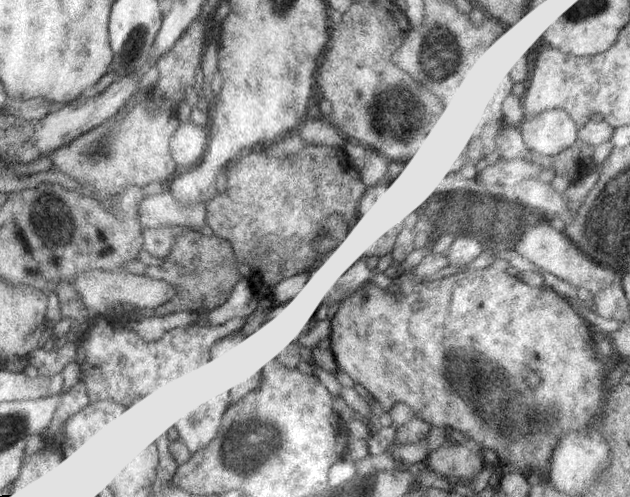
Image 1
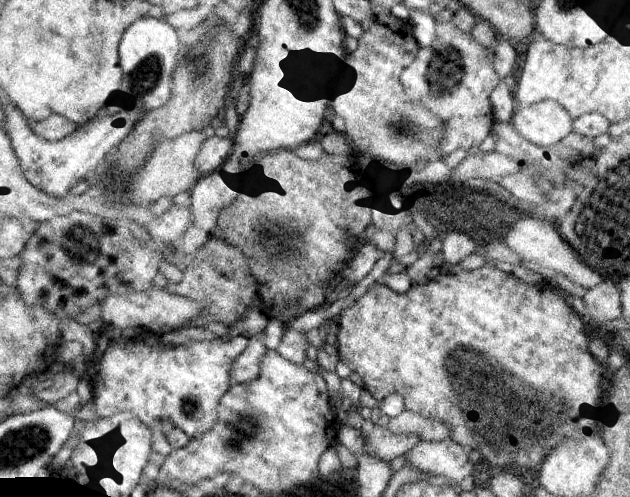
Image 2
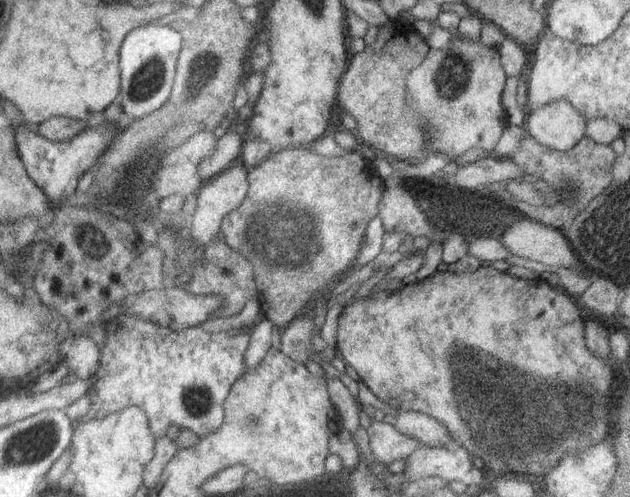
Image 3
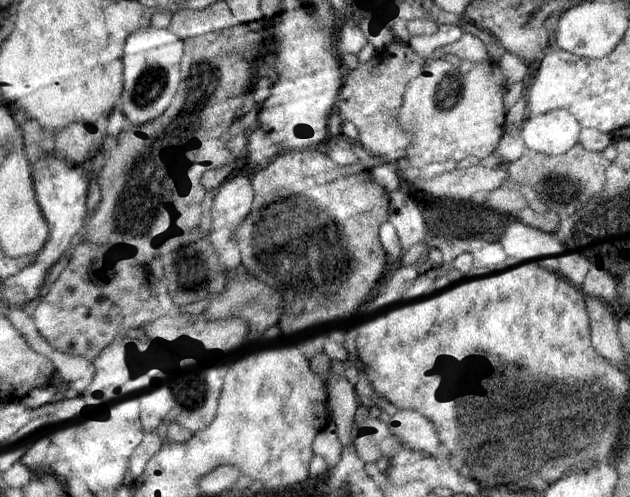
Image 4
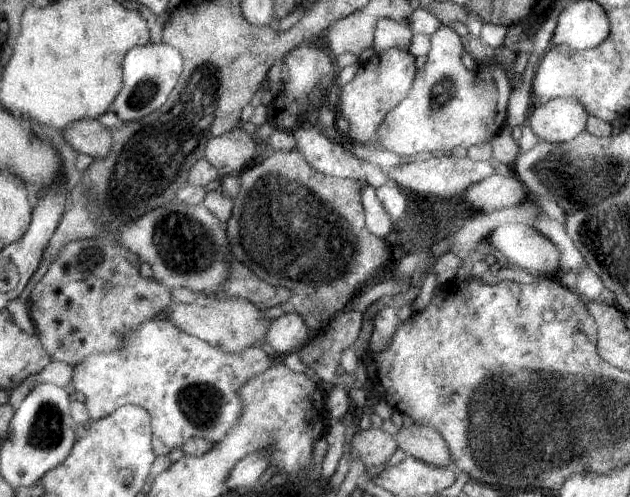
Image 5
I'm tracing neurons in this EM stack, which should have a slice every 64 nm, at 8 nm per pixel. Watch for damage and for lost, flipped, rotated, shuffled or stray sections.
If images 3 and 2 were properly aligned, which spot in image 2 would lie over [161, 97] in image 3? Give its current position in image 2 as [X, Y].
[160, 98]

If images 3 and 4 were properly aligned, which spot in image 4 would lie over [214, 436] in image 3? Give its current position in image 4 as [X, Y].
[201, 433]

